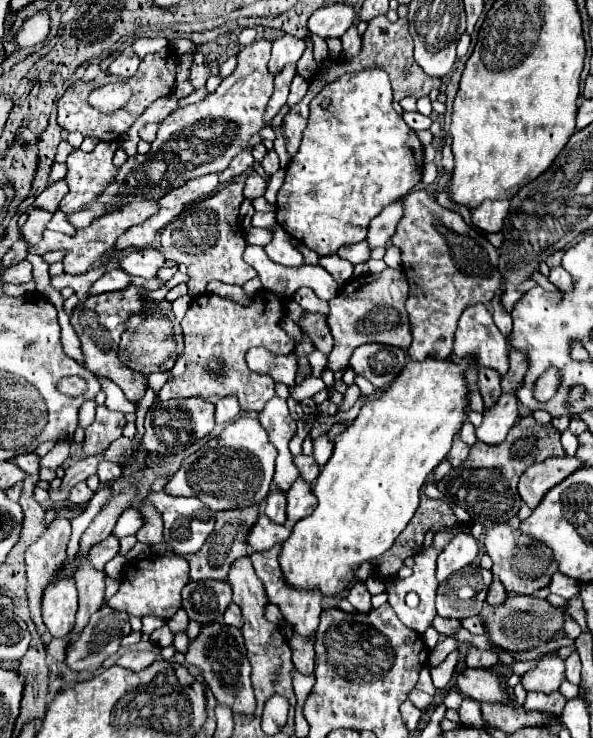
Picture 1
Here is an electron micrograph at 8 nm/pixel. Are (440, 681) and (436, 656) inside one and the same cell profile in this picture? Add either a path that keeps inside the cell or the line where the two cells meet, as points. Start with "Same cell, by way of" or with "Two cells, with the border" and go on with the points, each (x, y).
Two cells, with the border (429, 667), (440, 665), (452, 651), (458, 650)

